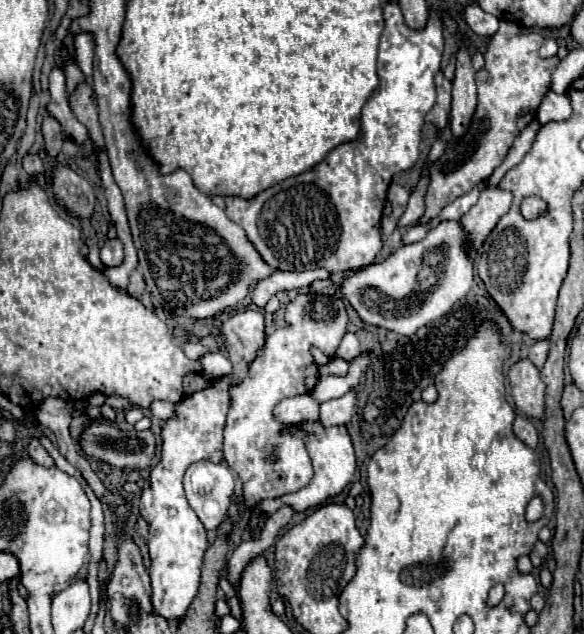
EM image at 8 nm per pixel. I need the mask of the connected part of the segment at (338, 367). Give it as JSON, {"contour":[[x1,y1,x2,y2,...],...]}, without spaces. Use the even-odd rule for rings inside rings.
{"contour":[[332,360,330,364,318,366,320,376,328,376,328,374,344,374,348,370,348,362,346,360]]}

